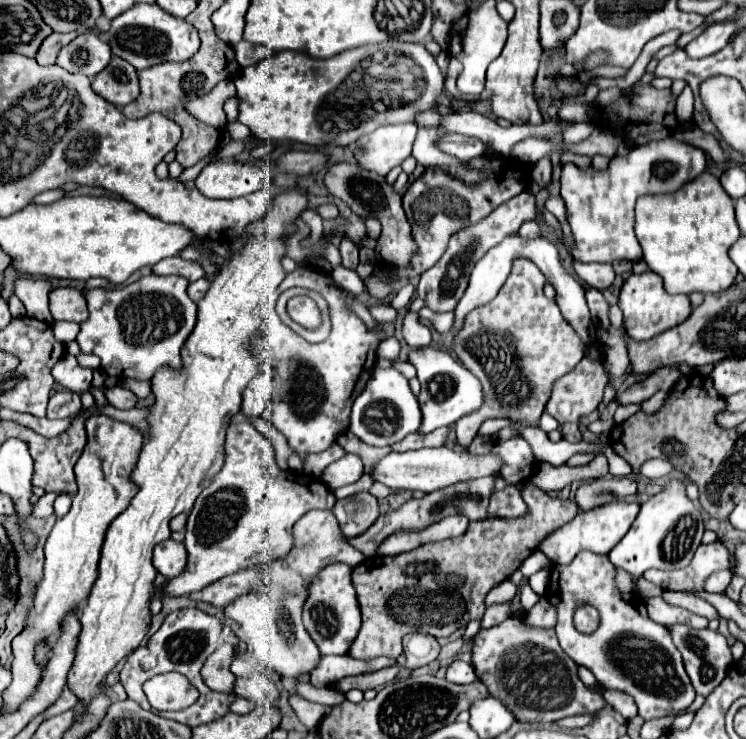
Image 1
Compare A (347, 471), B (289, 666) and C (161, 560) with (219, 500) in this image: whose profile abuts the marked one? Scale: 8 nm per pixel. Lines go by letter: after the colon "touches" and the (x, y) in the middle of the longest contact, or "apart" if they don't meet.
A: touches (326, 485)
B: touches (292, 533)
C: touches (184, 565)

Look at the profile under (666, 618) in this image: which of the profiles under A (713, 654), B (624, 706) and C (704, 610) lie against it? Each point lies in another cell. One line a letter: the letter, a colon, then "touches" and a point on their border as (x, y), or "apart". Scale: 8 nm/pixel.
A: touches (688, 626)
B: apart
C: touches (683, 608)

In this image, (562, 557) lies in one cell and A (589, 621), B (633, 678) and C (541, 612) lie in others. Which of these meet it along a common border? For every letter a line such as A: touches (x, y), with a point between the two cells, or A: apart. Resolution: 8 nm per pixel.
A: apart
B: touches (578, 553)
C: apart

